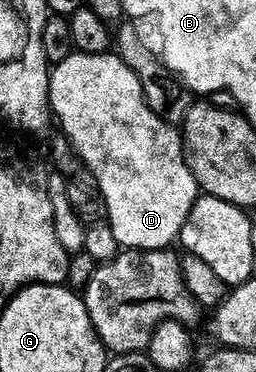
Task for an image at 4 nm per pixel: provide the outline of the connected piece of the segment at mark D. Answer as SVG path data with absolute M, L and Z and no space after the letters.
M73 50L72 55L66 57L66 61L51 64L48 72L48 105L55 122L56 119L60 122L61 127L59 128L62 130L62 134L72 144L72 150L78 156L79 162L88 166L88 171L92 174L92 179L96 182L101 197L104 198L104 207L108 210L106 221L110 225L110 229L114 229L114 237L120 242L121 248L137 251L158 251L167 248L172 243L175 244L182 225L186 221L194 201L198 198L198 188L184 154L184 140L181 132L173 124L168 123L165 119L160 119L152 112L150 105L144 100L140 78L134 73L134 69L130 69L130 65L122 62L119 54L116 53L99 55L98 53L82 53Z

